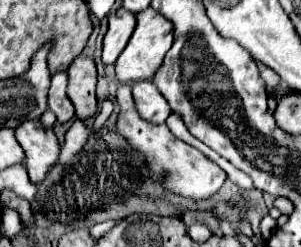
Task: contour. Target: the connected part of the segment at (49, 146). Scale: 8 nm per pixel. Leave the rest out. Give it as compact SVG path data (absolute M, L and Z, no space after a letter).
M40 119L26 121L16 129L16 137L26 151L26 169L30 181L40 183L60 155L60 143L54 129L42 125Z

